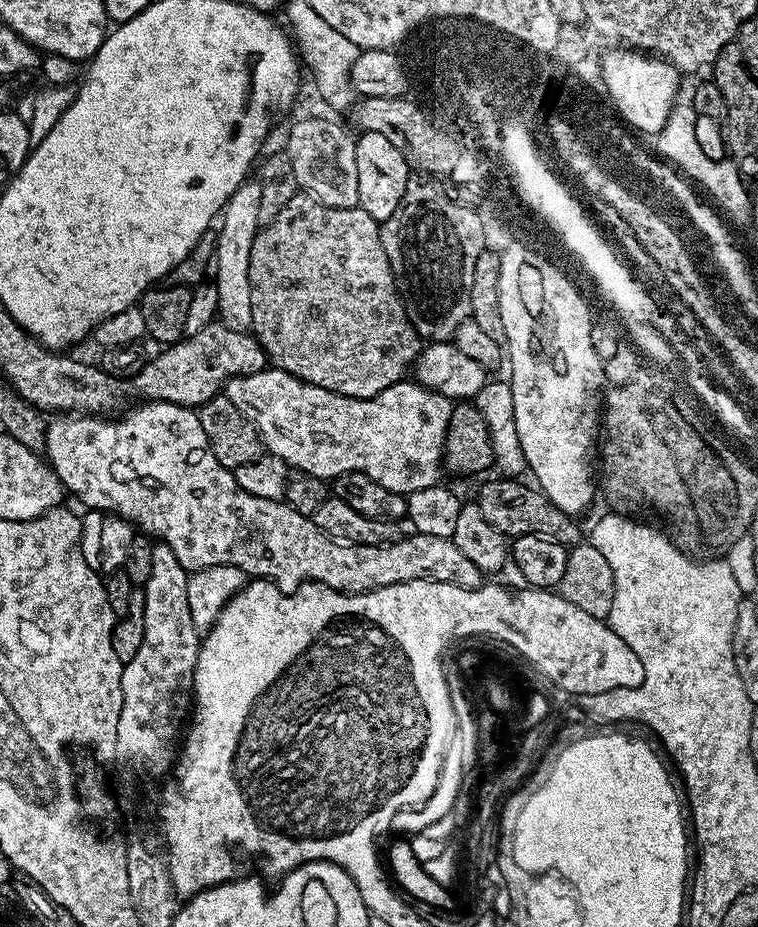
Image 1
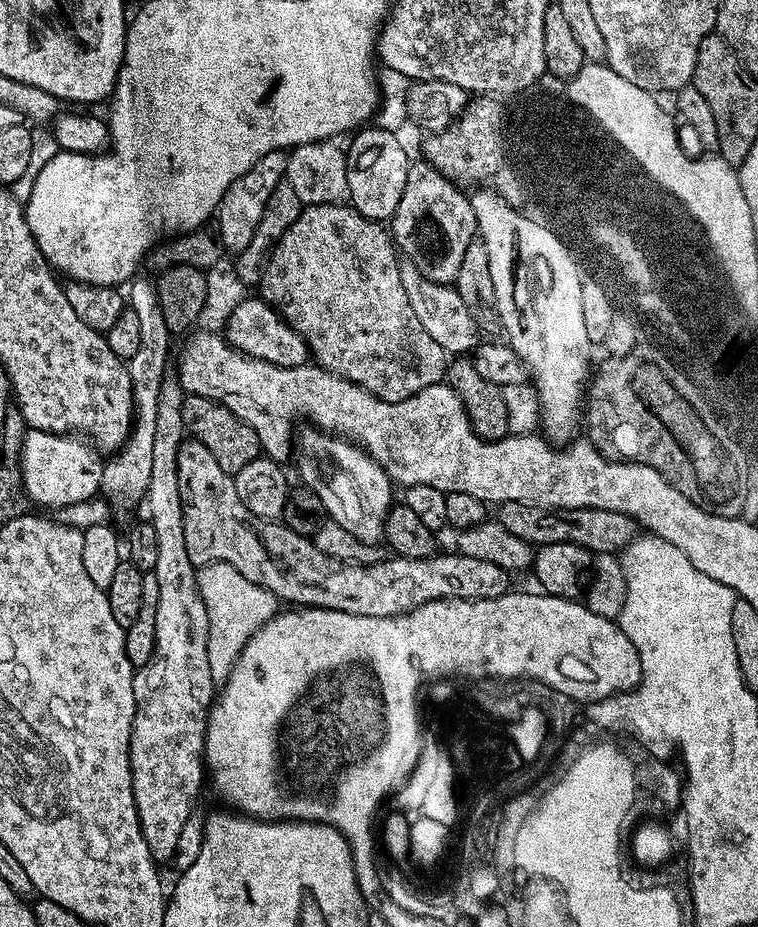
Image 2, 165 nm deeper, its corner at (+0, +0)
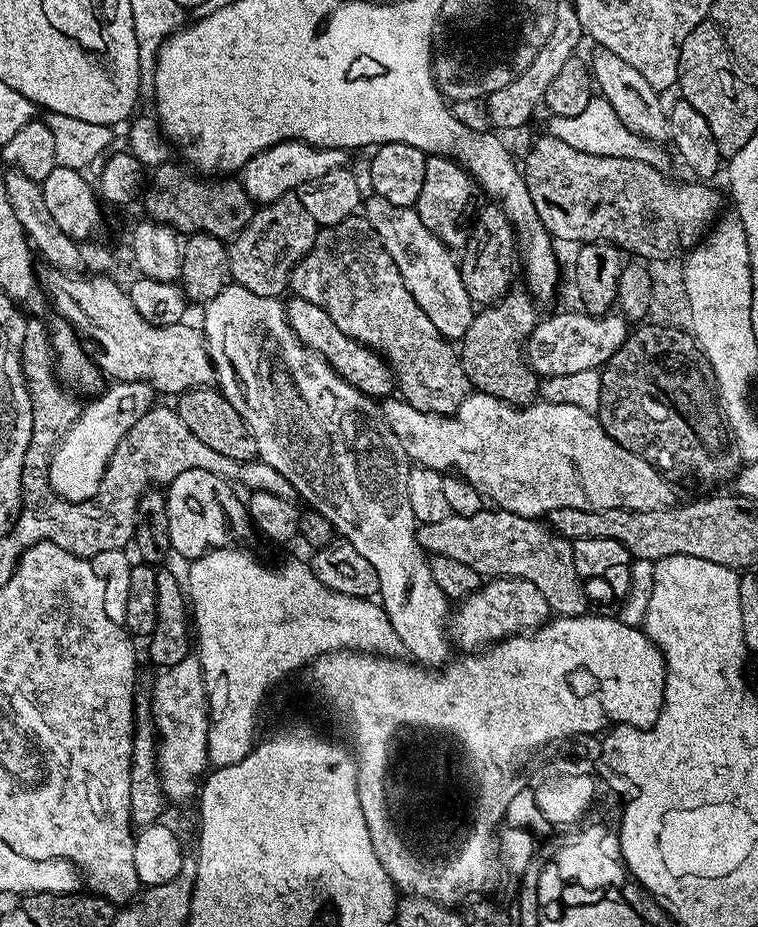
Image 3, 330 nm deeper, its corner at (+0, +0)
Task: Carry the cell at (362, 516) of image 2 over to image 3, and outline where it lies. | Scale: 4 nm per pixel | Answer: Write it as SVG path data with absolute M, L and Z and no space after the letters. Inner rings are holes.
M232 282L227 288L222 289L217 297L214 297L211 301L204 304L202 311L204 311L202 331L204 333L204 340L208 343L208 353L212 359L214 376L218 381L219 391L223 392L226 399L231 402L234 406L234 410L238 410L238 414L246 422L250 434L254 434L257 457L263 460L264 463L274 466L274 470L278 470L278 474L282 474L282 478L289 480L294 486L297 497L299 497L301 501L304 499L305 502L308 503L305 505L307 505L309 509L321 512L321 514L330 521L333 529L335 529L343 539L350 541L354 546L354 550L358 550L358 554L362 554L362 558L366 558L366 562L370 562L370 566L374 566L374 570L378 570L378 582L380 583L378 600L379 603L384 605L386 614L390 618L390 626L394 626L394 631L398 633L398 638L402 638L402 646L404 647L405 653L419 665L427 666L432 670L447 665L450 657L453 655L453 653L451 654L453 641L450 639L449 628L450 608L448 612L450 601L444 596L442 590L438 588L431 574L429 557L426 555L424 549L421 548L420 543L416 540L418 522L414 518L414 510L410 510L410 494L406 491L410 461L406 454L406 450L402 450L402 442L398 442L398 434L394 434L394 430L390 430L390 426L384 421L381 405L377 403L373 397L367 396L364 392L359 392L354 386L350 386L350 382L343 380L342 377L320 357L319 352L310 350L298 339L294 334L294 330L290 330L290 322L288 321L288 313L285 305L281 303L277 297L254 294L251 290L243 288L241 284Z

